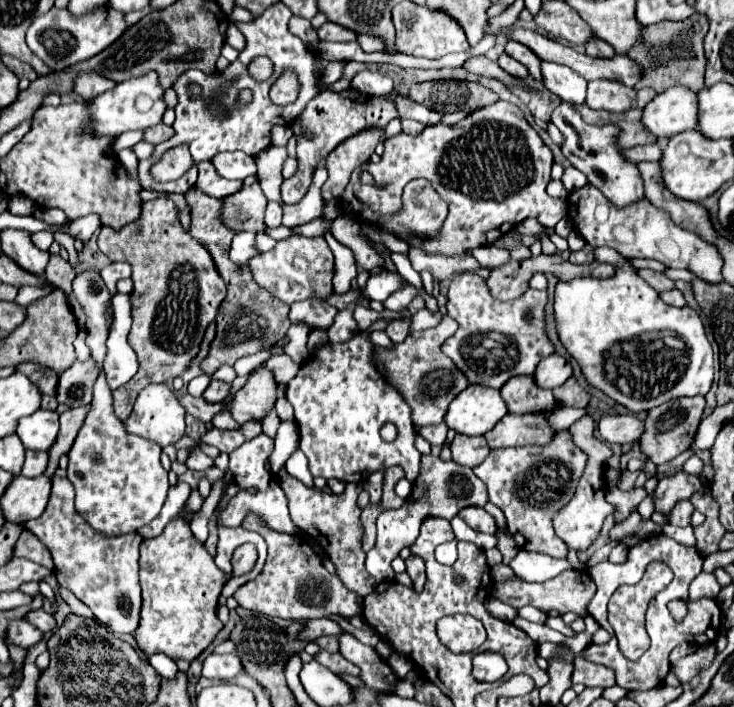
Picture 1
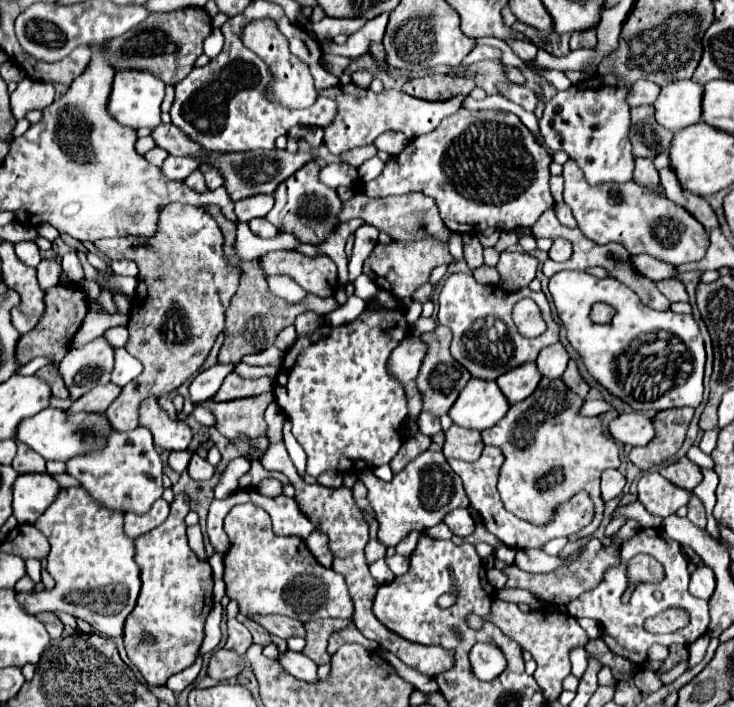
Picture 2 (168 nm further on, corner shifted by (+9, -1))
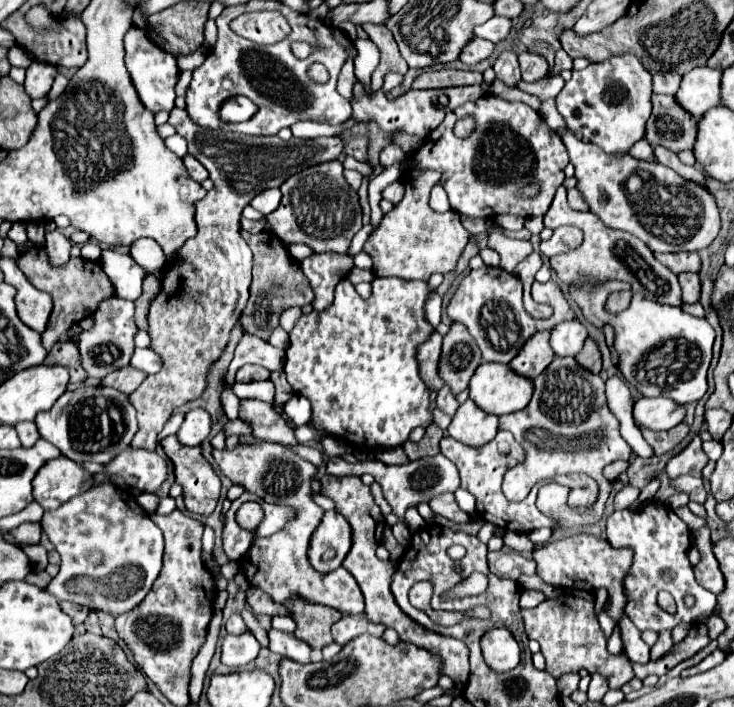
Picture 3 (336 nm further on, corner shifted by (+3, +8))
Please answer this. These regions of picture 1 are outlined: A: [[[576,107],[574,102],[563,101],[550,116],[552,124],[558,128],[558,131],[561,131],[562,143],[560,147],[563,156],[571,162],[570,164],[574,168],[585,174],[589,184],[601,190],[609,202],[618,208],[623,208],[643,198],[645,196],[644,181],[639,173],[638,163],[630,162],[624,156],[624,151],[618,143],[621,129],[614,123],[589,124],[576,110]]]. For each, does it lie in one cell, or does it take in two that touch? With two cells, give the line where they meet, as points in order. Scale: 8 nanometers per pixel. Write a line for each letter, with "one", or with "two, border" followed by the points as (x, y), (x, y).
A: one

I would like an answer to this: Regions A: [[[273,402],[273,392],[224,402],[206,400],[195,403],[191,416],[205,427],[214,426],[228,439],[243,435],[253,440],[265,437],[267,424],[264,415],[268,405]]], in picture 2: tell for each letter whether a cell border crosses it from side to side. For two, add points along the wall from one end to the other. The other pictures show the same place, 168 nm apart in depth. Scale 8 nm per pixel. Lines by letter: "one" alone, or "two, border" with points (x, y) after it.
A: two, border (195, 406), (197, 404), (204, 406), (213, 416), (215, 425)

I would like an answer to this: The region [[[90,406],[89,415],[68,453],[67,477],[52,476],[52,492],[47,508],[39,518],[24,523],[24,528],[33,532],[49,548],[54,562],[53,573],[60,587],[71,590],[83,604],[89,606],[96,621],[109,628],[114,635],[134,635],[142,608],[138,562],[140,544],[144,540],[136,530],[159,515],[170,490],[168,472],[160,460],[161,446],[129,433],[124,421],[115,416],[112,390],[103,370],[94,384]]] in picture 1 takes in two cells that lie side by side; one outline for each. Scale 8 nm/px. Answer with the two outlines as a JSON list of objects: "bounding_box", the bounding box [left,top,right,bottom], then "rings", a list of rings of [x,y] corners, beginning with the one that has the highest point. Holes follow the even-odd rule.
[{"bounding_box":[66,370,170,536],"rings":[[[103,370],[94,384],[90,406],[89,415],[85,419],[81,431],[77,433],[75,443],[68,453],[69,466],[67,466],[66,478],[73,483],[77,512],[81,513],[81,517],[91,527],[105,536],[119,536],[136,532],[141,526],[146,526],[159,515],[170,490],[168,472],[163,468],[160,460],[162,448],[152,440],[129,433],[124,421],[115,416],[112,390],[106,382]]]},{"bounding_box":[24,476,144,635],"rings":[[[52,476],[52,492],[47,508],[39,518],[24,523],[24,528],[33,532],[40,542],[49,548],[54,562],[54,575],[60,587],[67,588],[86,604],[96,621],[109,628],[114,635],[133,634],[140,622],[142,588],[140,585],[140,544],[144,540],[137,532],[119,536],[105,536],[81,517],[75,506],[75,490],[68,478]]]}]

